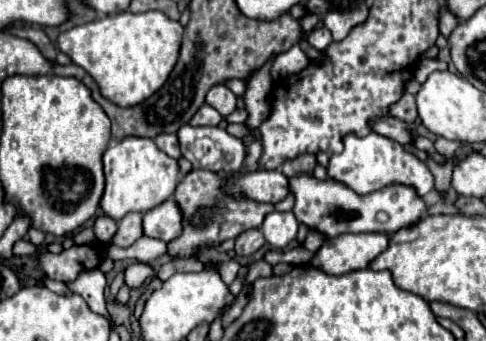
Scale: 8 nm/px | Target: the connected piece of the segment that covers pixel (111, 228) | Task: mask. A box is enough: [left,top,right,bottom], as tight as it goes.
[94,214,116,242]

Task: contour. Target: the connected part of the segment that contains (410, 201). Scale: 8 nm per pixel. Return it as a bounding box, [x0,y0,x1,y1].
[290,176,426,238]

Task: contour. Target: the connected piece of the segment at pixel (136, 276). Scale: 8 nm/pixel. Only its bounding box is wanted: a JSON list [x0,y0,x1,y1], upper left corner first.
[124,262,156,290]

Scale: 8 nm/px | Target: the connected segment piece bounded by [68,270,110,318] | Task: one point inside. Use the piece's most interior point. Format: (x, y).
(90, 285)

